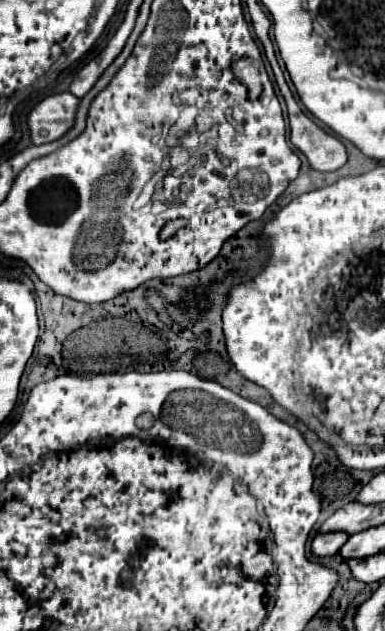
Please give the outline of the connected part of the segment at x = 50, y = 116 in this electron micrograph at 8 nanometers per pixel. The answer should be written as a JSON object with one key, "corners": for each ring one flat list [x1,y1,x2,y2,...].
{"corners":[[57,93,39,101,27,115,31,143,43,145,67,133,73,127,77,105,79,99,71,93]]}

